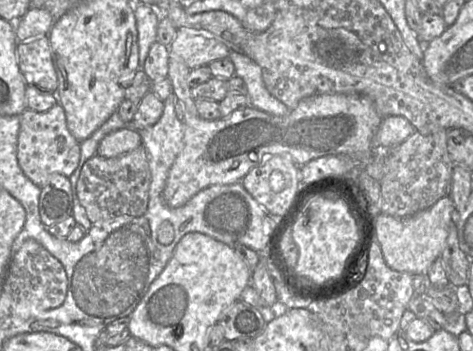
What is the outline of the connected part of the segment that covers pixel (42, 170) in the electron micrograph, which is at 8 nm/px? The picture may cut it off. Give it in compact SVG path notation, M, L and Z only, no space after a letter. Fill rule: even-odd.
M57 103L46 112L26 108L20 115L17 159L25 175L40 188L44 187L53 173L70 177L79 168L80 143L67 127L64 108Z

